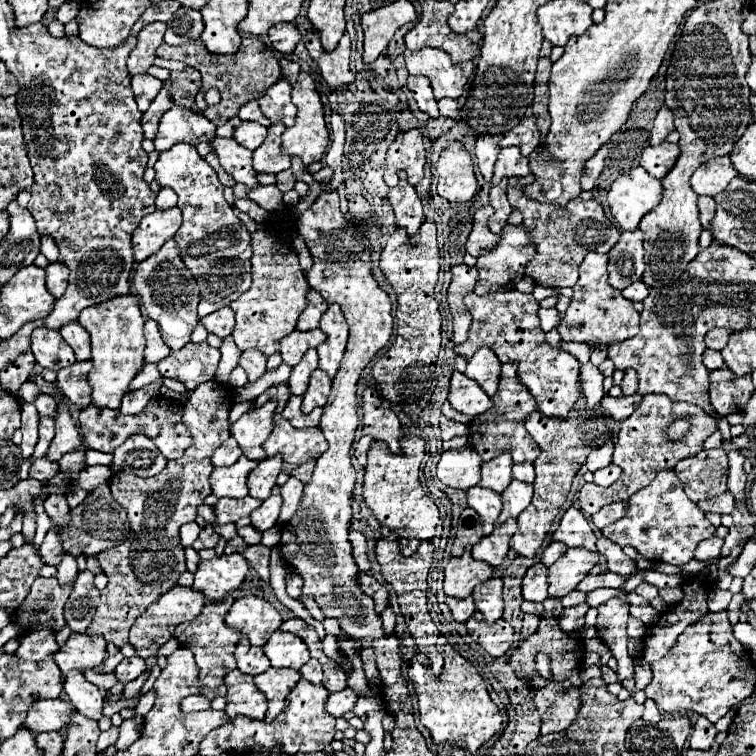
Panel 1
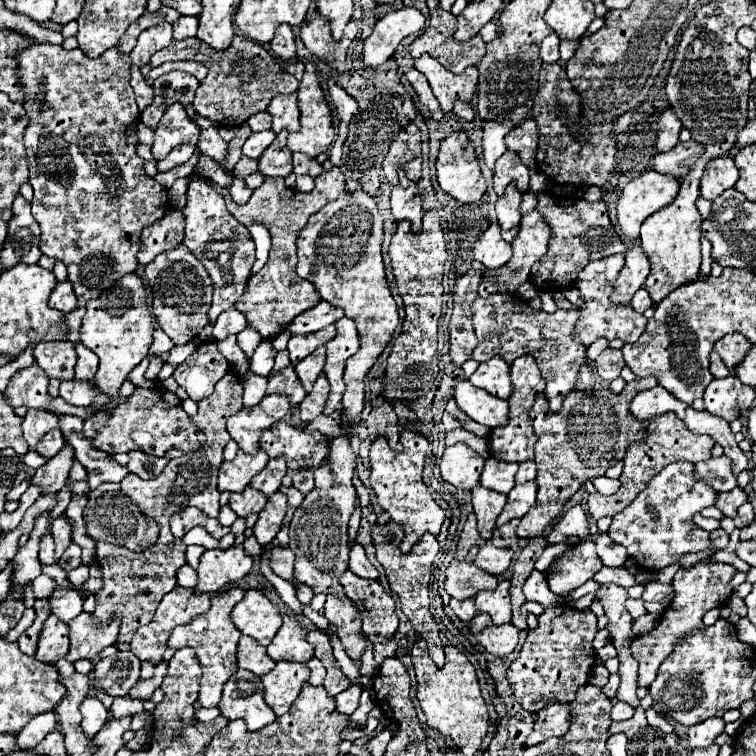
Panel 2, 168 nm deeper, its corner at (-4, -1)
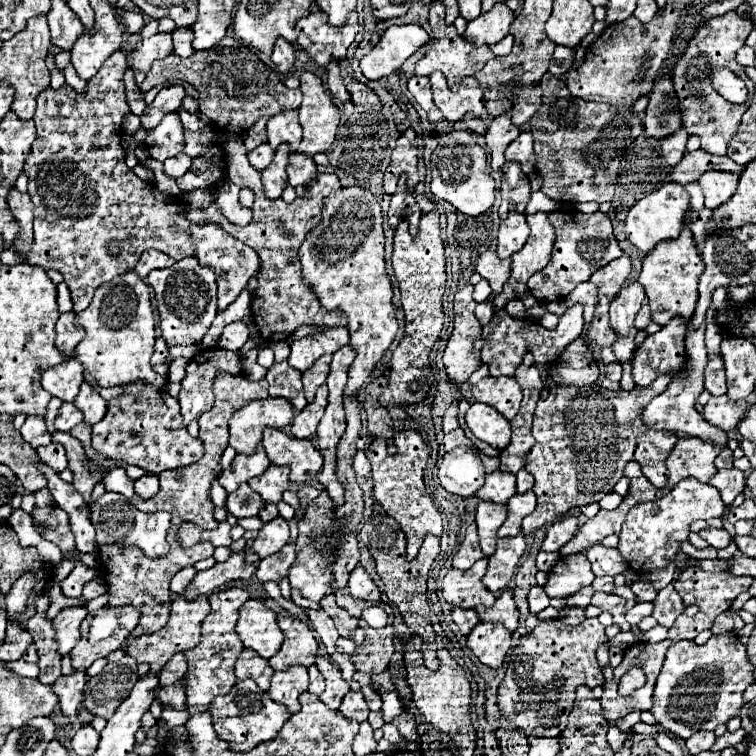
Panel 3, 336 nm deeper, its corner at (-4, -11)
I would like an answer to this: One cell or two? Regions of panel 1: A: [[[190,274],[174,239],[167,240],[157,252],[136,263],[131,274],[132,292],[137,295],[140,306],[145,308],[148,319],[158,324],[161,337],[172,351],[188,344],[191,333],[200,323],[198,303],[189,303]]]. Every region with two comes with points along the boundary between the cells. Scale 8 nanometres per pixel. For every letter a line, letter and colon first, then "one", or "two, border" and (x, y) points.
A: one

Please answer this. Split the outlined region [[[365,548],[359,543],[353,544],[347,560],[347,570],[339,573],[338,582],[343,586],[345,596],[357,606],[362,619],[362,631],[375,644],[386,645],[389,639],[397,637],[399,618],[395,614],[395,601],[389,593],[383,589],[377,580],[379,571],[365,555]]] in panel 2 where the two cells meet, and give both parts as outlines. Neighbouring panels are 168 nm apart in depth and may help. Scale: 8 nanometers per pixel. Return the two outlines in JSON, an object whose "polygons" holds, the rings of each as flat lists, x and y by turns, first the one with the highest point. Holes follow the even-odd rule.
{"polygons":[[[359,543,353,544,346,562,347,569,357,577,362,577,365,580,377,580,380,575,379,571,373,566,365,554,365,548]],[[347,569,339,573,338,582,345,596,357,606,362,631,372,645,386,645,389,639,397,637,400,623,395,614,395,601,378,580,365,580]]]}

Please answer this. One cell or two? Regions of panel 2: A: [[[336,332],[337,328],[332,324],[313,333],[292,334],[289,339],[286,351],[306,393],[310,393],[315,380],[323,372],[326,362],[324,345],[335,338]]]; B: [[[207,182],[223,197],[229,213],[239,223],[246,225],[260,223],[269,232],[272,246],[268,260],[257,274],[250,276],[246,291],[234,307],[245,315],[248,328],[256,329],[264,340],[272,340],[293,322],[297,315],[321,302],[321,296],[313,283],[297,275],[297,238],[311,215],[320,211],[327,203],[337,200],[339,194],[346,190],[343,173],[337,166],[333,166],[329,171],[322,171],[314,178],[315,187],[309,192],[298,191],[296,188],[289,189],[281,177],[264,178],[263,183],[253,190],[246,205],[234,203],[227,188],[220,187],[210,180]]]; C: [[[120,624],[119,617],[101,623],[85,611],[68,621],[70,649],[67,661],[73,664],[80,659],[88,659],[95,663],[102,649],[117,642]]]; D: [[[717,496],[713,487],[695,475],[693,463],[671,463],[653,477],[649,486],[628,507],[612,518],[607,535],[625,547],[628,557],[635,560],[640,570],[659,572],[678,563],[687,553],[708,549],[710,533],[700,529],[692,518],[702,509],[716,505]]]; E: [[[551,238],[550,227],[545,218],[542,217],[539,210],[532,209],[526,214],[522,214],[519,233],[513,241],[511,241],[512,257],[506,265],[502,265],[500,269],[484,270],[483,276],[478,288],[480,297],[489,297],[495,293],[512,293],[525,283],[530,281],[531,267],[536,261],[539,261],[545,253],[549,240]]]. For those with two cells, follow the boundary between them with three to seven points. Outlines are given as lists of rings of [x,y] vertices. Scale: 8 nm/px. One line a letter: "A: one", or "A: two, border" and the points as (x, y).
A: two, border (323, 346), (315, 348), (307, 356), (294, 364)
B: one
C: one
D: one
E: one

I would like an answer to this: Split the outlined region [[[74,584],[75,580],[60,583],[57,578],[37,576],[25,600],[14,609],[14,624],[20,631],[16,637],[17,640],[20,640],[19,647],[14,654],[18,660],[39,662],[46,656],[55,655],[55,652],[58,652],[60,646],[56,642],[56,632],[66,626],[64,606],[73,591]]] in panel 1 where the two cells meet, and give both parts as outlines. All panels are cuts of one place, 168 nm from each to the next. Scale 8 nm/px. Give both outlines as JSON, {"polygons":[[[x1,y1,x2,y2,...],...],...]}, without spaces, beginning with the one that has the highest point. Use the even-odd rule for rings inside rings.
{"polygons":[[[37,576,25,600,14,609,14,624,19,628,17,640,22,640,29,631,46,628,53,635,66,626,64,606,67,603,75,580,60,583,57,578]],[[46,629,29,631,19,643,14,656,18,660,39,662,46,656,55,655,60,646,57,645,56,635]]]}

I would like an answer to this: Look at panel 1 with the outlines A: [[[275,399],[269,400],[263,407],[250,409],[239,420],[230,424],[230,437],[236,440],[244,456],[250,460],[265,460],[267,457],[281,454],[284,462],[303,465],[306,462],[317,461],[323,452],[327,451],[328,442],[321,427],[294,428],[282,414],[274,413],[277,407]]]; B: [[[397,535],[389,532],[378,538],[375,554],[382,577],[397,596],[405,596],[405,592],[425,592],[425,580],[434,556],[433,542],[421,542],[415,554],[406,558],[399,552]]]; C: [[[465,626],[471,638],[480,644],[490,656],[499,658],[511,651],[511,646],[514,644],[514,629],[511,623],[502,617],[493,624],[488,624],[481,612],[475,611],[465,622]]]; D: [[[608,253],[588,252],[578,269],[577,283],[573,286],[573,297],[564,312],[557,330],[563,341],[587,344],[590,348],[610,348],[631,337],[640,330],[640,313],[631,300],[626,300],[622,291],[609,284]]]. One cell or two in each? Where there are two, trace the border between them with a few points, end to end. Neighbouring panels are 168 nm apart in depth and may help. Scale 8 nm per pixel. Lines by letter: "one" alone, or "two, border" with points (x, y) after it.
A: two, border (274, 413), (271, 431), (262, 444), (264, 452), (268, 456)
B: one
C: one
D: one

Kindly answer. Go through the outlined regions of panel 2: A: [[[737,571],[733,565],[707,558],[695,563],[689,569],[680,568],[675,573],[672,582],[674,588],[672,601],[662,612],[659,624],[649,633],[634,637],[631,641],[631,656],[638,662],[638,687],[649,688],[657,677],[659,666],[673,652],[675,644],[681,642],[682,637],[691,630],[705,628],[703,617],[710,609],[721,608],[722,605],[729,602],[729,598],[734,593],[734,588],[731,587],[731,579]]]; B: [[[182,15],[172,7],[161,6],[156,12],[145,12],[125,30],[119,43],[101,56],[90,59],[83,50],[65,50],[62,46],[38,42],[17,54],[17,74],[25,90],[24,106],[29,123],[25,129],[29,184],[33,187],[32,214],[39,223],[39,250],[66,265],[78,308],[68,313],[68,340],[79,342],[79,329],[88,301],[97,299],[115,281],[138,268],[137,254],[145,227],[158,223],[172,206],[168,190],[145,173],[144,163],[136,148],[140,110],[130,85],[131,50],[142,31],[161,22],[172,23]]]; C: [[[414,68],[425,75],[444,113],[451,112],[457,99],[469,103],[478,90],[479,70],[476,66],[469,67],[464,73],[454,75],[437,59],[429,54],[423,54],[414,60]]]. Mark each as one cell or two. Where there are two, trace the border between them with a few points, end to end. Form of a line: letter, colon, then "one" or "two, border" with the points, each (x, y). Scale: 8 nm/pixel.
A: one
B: one
C: one

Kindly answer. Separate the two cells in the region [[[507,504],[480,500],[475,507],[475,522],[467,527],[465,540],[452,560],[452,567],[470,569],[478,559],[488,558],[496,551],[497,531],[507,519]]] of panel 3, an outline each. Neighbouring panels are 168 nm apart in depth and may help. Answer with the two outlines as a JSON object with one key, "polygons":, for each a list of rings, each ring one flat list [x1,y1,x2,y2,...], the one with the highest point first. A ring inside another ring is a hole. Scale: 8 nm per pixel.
{"polygons":[[[480,500,475,507,475,524,478,527,478,539,485,558,496,551,497,531,507,519,507,514,507,504]],[[475,522,467,527,464,539,452,560,452,567,463,571,470,569,473,563,485,557,483,550,481,550,478,527]]]}

